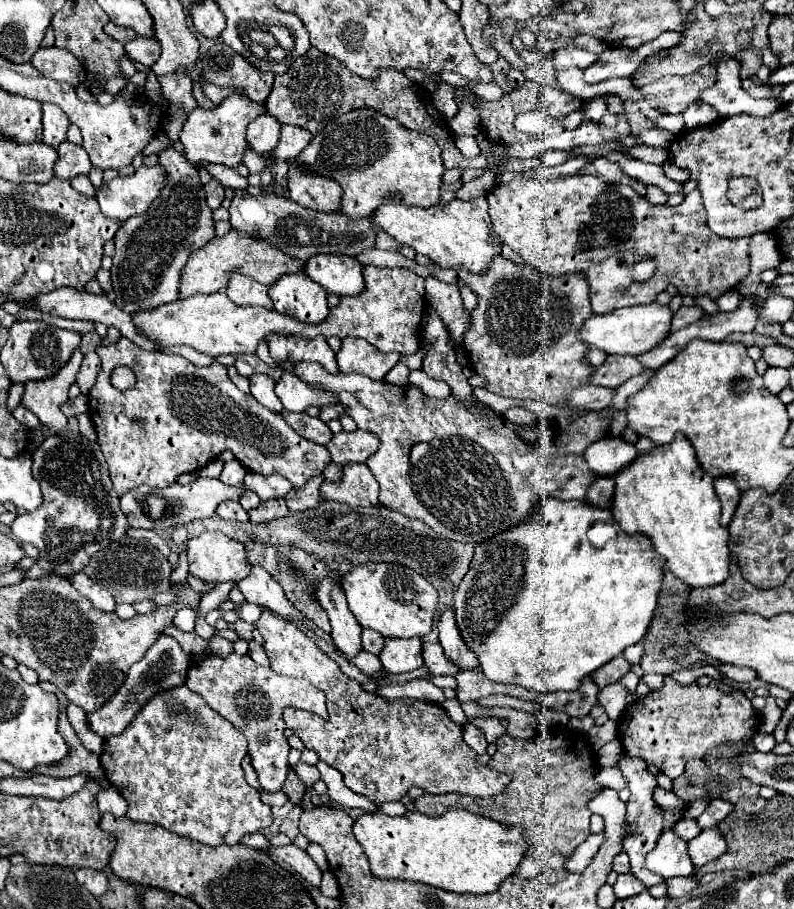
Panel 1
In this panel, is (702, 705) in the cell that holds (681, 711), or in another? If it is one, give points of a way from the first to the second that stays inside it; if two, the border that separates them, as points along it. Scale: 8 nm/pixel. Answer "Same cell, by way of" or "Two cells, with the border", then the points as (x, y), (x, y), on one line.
Same cell, by way of (692, 704)

